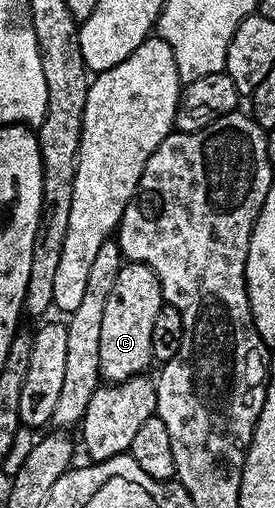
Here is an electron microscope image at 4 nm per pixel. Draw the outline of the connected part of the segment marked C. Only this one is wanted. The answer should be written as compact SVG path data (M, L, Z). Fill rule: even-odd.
M125 262L118 270L114 290L106 298L106 310L102 314L102 334L98 341L100 375L105 381L129 380L131 376L147 373L148 364L153 363L152 335L154 318L164 305L160 292L160 279L145 264Z

